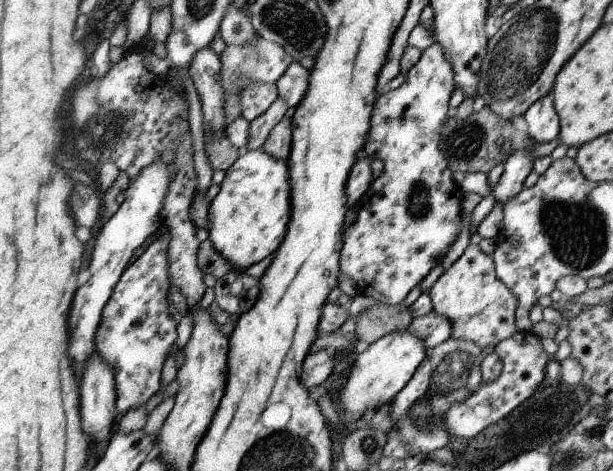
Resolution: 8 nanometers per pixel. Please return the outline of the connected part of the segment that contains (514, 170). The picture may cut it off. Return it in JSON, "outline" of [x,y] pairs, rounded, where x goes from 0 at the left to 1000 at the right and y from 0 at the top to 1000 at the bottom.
{"outline":[[[847,318],[822,346],[822,363],[806,393],[806,427],[819,439],[837,423],[850,403],[853,389],[869,357],[868,327],[861,318]]]}

